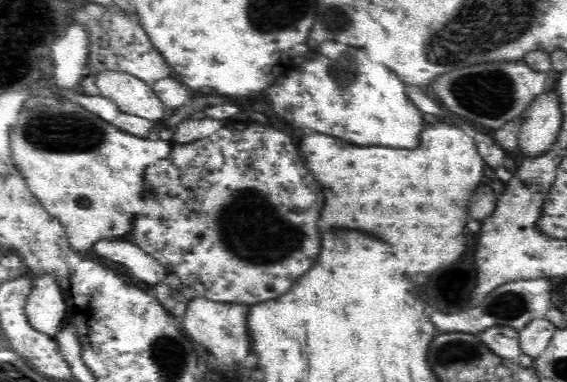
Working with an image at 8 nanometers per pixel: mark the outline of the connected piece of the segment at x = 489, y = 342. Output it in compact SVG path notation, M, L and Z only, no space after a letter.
M497 325L484 329L480 336L493 354L505 359L517 360L524 353L520 346L519 332L512 327Z

